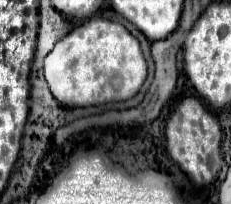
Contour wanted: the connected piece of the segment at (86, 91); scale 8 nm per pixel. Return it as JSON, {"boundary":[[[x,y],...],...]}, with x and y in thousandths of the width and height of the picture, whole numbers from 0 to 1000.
{"boundary":[[[390,83],[355,123],[320,132],[286,181],[268,181],[242,230],[208,260],[190,299],[190,368],[216,417],[225,466],[268,505],[268,525],[390,525],[442,515],[468,495],[537,495],[597,456],[632,387],[632,299],[606,240],[597,191],[519,113],[450,93],[450,83]]]}

